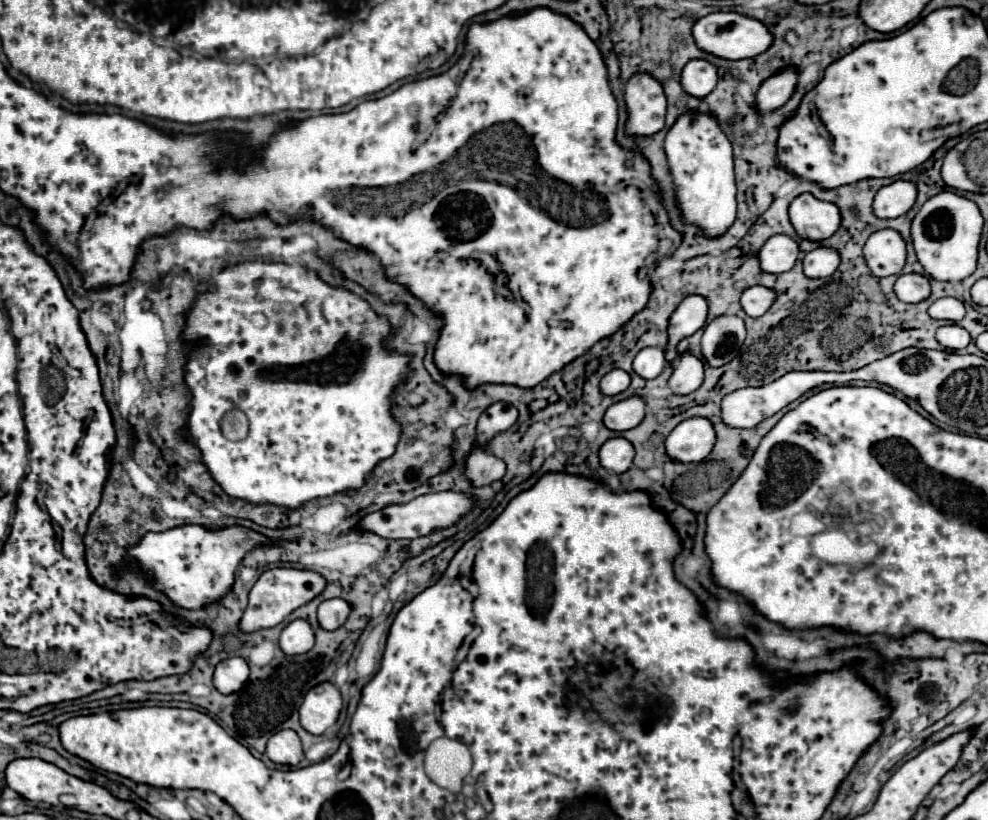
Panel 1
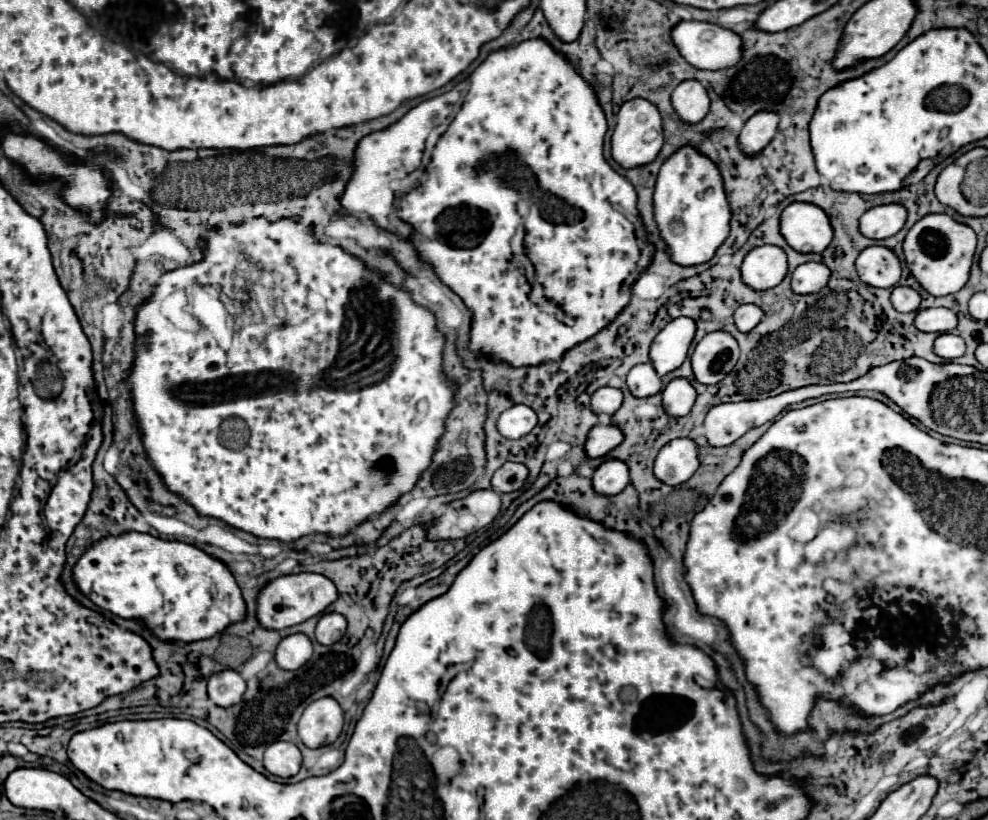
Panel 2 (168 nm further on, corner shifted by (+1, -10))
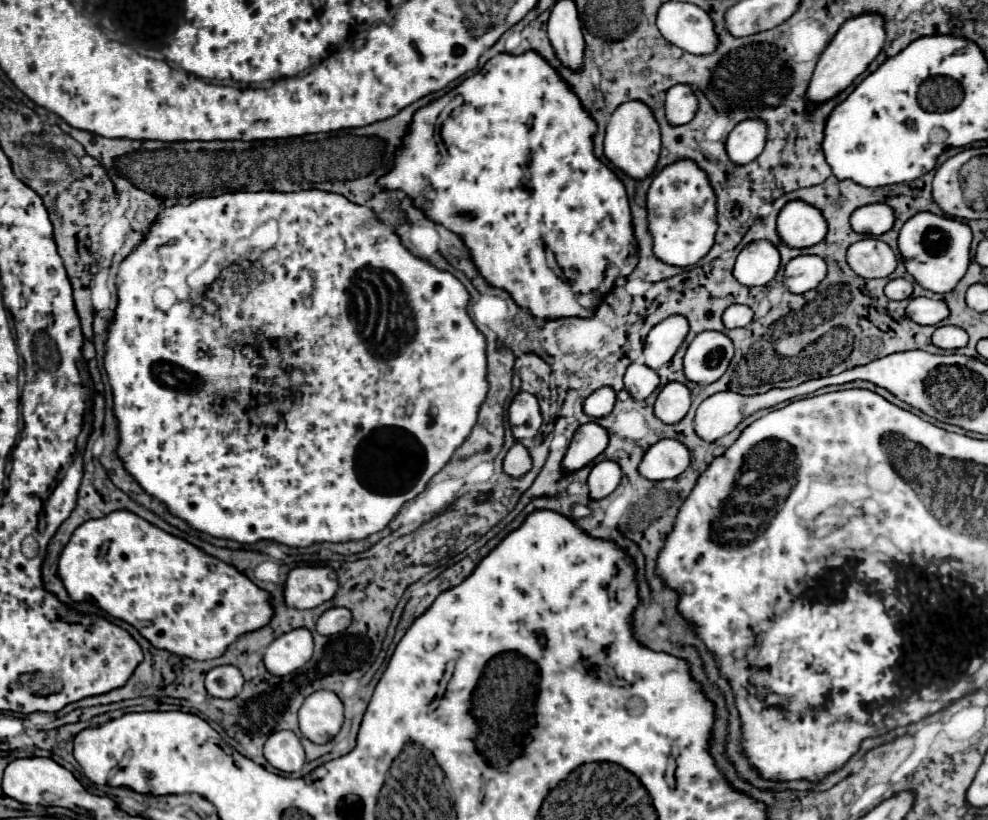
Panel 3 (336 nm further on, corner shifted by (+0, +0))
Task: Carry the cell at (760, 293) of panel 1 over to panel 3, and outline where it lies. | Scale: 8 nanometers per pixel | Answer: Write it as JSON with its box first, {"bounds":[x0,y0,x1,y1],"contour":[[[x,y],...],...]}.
{"bounds":[722,304,754,328],"contour":[[[732,304],[730,308],[726,308],[722,322],[726,324],[726,328],[738,328],[738,326],[748,326],[754,318],[754,312],[750,306],[744,304]]]}

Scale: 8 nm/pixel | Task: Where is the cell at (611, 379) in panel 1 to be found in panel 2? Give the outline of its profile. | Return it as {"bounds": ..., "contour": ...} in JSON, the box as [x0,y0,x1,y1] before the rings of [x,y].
{"bounds":[591,388,623,416],"contour":[[[599,388],[591,396],[591,410],[595,414],[609,414],[613,416],[623,402],[623,394],[617,388]]]}

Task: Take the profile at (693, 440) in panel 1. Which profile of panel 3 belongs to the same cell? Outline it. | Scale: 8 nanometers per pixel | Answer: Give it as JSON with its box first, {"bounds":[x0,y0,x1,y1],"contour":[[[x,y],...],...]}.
{"bounds":[640,438,688,480],"contour":[[[664,438],[648,448],[640,462],[640,472],[648,480],[666,480],[680,476],[688,466],[688,448],[674,438]]]}

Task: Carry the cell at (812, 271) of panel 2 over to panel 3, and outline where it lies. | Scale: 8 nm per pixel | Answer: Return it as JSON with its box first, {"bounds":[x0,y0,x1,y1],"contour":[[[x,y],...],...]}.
{"bounds":[784,256,826,294],"contour":[[[798,256],[786,264],[784,284],[790,292],[802,294],[816,288],[826,276],[826,262],[820,256]]]}

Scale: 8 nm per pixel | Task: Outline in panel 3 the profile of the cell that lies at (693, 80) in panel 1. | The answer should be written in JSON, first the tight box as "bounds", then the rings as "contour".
{"bounds":[666,84,698,124],"contour":[[[676,84],[666,94],[666,118],[670,124],[688,124],[698,112],[698,98],[690,84]]]}

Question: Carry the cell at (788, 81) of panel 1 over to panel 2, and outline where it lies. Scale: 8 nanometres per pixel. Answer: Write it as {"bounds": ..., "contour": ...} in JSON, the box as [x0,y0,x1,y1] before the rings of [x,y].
{"bounds":[739,112,779,156],"contour":[[[757,112],[739,132],[739,146],[747,156],[759,154],[777,134],[779,116],[775,112]]]}

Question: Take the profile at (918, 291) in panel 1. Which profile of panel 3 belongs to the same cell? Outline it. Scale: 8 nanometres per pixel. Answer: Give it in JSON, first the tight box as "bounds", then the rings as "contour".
{"bounds":[886,278,912,300],"contour":[[[896,278],[896,280],[890,280],[888,284],[886,284],[886,296],[890,298],[890,300],[906,300],[906,298],[910,298],[912,296],[912,284],[908,282],[908,280],[904,280],[904,278]]]}

